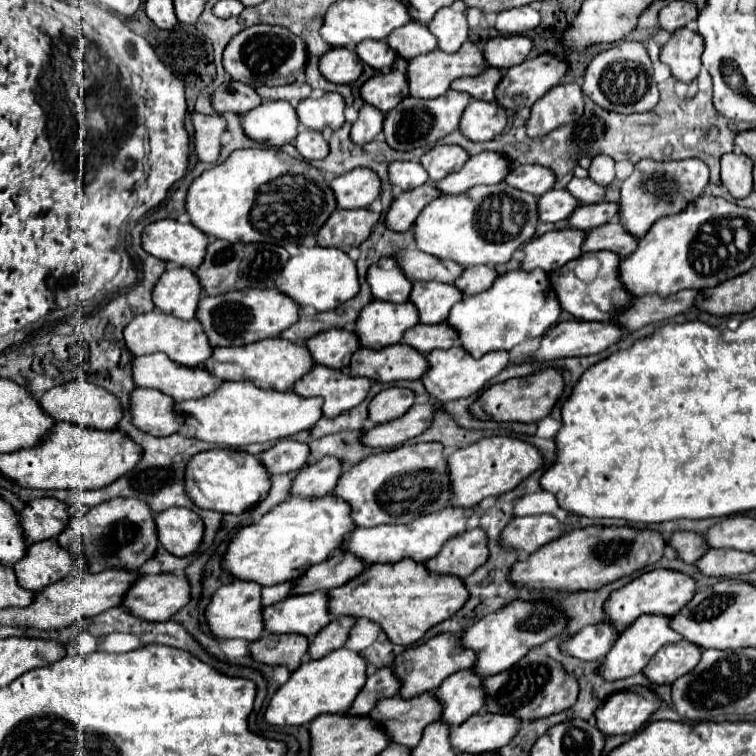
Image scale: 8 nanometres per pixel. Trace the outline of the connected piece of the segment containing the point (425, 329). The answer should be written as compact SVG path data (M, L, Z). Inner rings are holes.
M441 322L435 326L419 324L405 332L403 342L417 348L419 352L431 352L435 348L451 348L459 344L459 332L451 328L451 324Z

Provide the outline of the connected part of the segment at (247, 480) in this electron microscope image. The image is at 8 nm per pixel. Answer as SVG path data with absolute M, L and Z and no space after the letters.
M213 448L195 454L187 464L187 494L195 504L217 510L223 514L243 514L245 510L253 508L271 488L271 474L259 462L259 456L249 452L231 450L231 448Z

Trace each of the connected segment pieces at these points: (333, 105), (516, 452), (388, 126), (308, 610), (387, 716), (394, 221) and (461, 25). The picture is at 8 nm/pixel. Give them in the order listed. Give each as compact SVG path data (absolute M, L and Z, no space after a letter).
M327 92L321 98L307 98L299 102L297 116L305 128L325 130L327 126L337 130L345 122L345 100L339 92Z
M489 436L481 438L475 444L455 450L447 458L447 462L451 468L451 488L455 490L453 506L471 508L477 506L487 496L499 496L503 492L513 490L521 480L539 470L545 464L545 458L537 446L523 442L519 438Z
M447 90L443 96L437 96L431 100L419 100L413 96L403 98L403 102L399 102L385 116L383 132L385 132L387 144L391 144L391 148L395 148L395 150L405 150L405 152L421 148L421 146L437 144L441 138L445 138L447 134L451 134L459 128L461 114L463 114L465 106L469 104L469 100L471 100L471 96L467 96L465 92L457 92L457 90Z
M309 592L309 594L289 596L279 604L265 606L263 620L269 632L275 634L295 632L311 638L331 622L331 614L327 610L327 594Z
M423 692L413 698L391 696L379 700L371 710L375 720L383 722L383 728L389 732L393 742L399 742L407 748L415 748L423 736L423 728L443 714L443 704L437 700L435 692Z
M423 184L419 188L397 194L397 198L391 204L391 210L387 212L385 224L395 232L409 230L419 212L437 196L441 196L441 192L433 184Z
M441 8L429 22L429 30L439 38L439 48L449 54L457 52L469 38L467 16L451 8Z

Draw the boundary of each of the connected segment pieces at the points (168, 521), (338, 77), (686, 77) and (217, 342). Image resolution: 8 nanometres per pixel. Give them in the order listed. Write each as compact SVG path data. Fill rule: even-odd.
M169 508L155 516L159 544L173 556L189 556L203 542L203 520L189 508Z
M331 48L327 54L323 54L323 60L319 60L319 70L331 82L351 84L361 76L363 62L347 48Z
M679 28L661 48L661 62L671 66L671 72L677 80L691 82L699 74L701 54L703 54L703 38L699 36L699 32Z
M243 288L219 296L203 296L197 308L197 320L203 324L211 346L243 346L275 338L283 330L291 328L291 324L297 324L299 316L299 304L277 288Z

